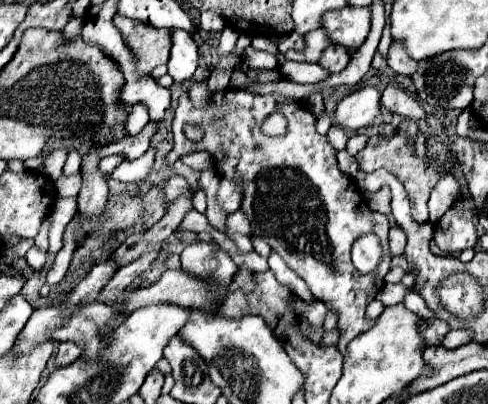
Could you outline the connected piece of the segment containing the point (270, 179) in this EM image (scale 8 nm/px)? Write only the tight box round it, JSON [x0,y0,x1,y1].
[166,90,390,355]

